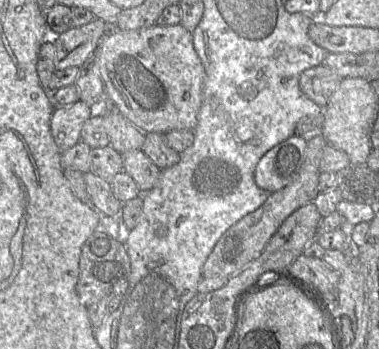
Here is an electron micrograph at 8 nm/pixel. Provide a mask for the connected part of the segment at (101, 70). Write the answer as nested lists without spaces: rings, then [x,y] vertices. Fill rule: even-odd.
[[[181,24],[132,31],[107,32],[93,53],[98,73],[104,84],[104,97],[130,123],[147,133],[166,134],[172,130],[194,130],[202,105],[205,69],[193,45],[192,32]]]

